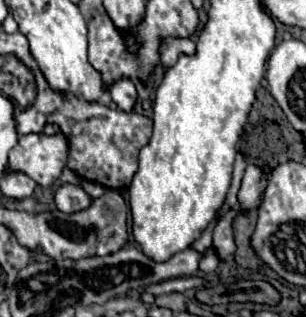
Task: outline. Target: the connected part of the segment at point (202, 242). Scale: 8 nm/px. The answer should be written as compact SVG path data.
M214 222L208 226L208 230L192 244L192 248L194 250L200 250L200 252L204 252L208 246L212 246L212 228L214 228Z

